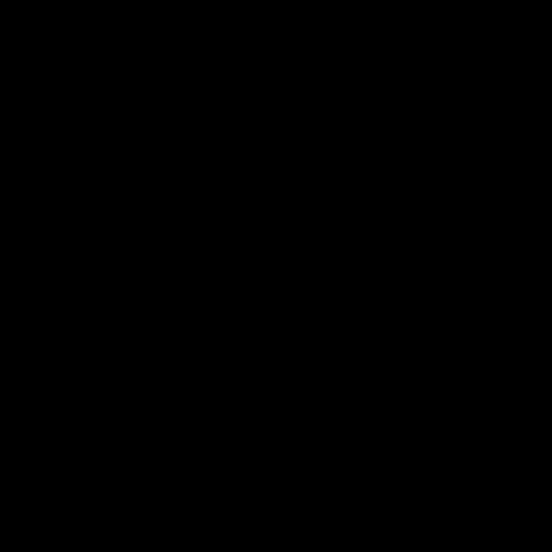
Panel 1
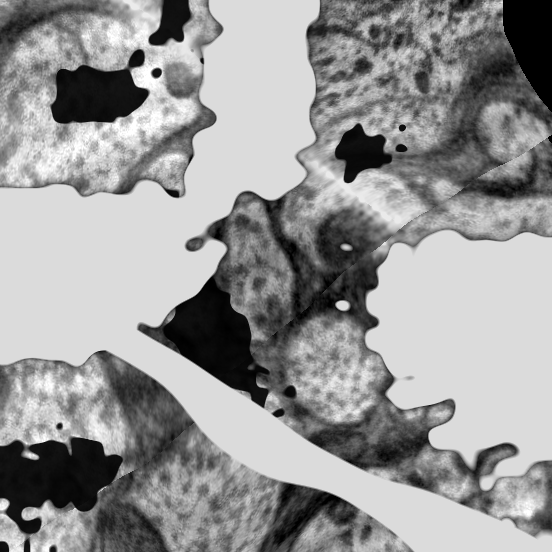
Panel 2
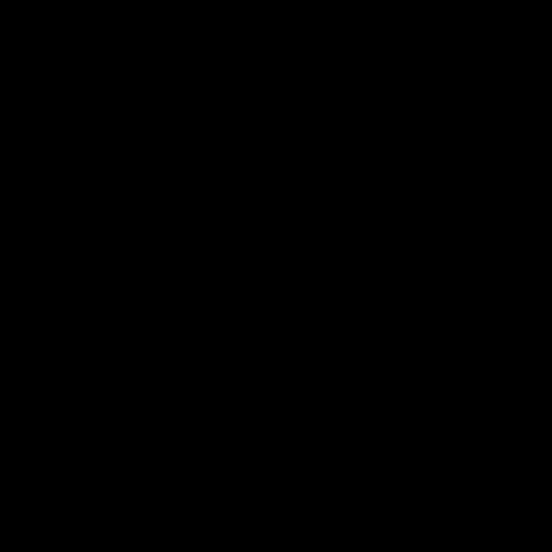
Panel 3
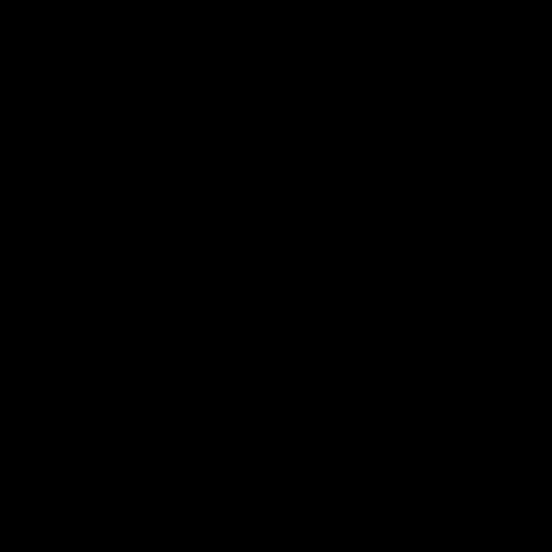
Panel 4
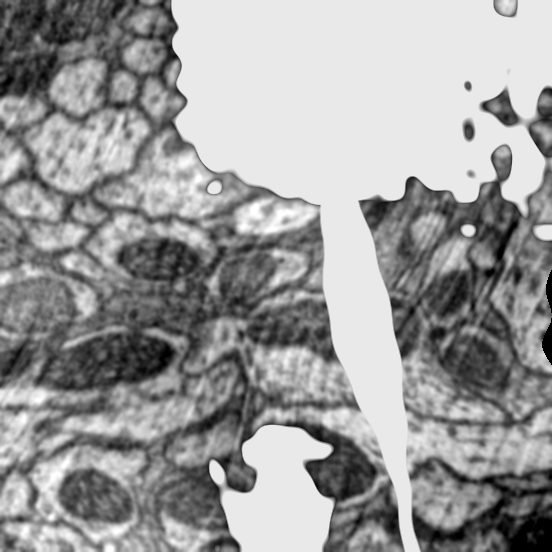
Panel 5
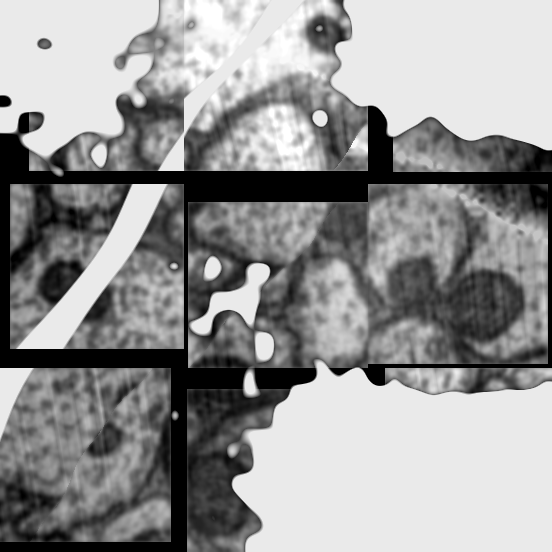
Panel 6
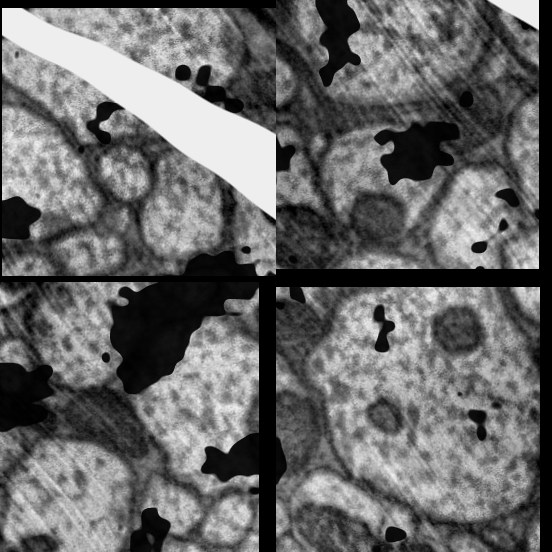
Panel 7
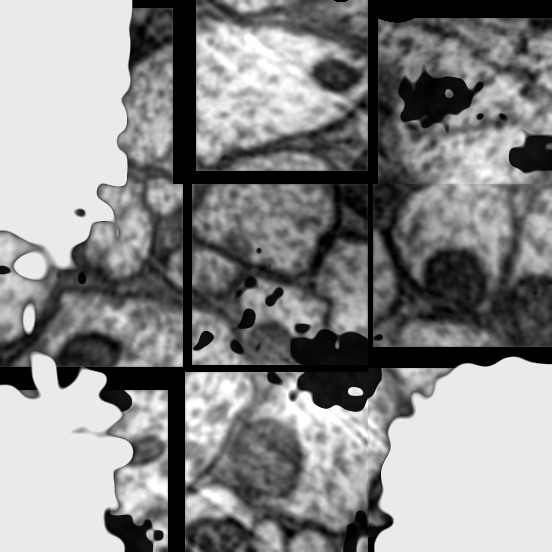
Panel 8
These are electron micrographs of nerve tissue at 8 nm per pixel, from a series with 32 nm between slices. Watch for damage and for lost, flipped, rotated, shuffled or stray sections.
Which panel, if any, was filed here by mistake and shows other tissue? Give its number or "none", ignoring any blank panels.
5

